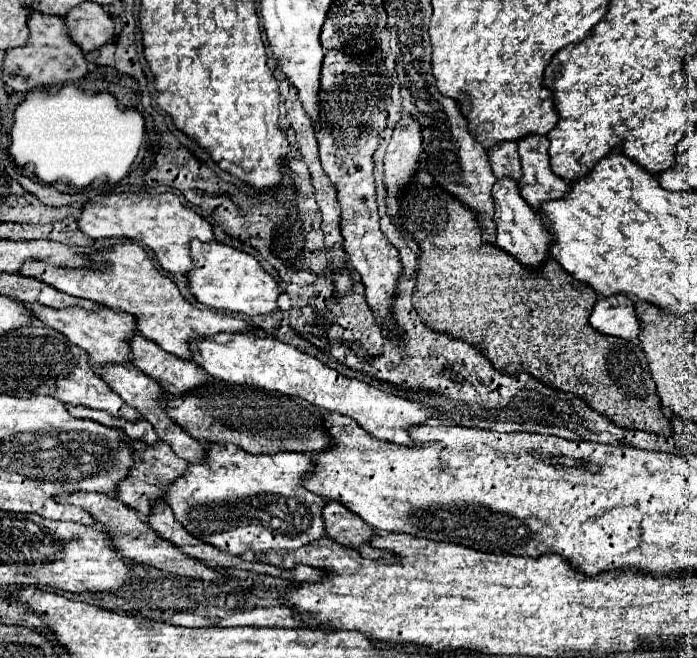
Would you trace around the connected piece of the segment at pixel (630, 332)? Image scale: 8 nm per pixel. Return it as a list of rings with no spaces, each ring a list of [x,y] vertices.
[[[614,294],[608,298],[600,298],[590,314],[590,324],[594,330],[618,336],[624,340],[634,340],[640,334],[640,324],[634,314],[634,304],[624,294]]]

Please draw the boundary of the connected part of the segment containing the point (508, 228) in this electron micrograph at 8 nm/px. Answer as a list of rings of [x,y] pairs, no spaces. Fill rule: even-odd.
[[[498,178],[492,186],[492,198],[494,198],[494,224],[496,224],[496,244],[514,254],[522,264],[536,266],[540,260],[544,262],[550,246],[550,234],[534,208],[526,204],[526,200],[520,196],[518,182],[514,178]]]

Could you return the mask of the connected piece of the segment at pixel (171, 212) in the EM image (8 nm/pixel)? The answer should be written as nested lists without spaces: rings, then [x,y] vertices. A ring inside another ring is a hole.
[[[124,192],[112,196],[96,196],[84,206],[78,218],[78,226],[90,238],[128,238],[136,244],[148,246],[154,250],[160,266],[174,276],[186,276],[194,268],[190,258],[190,242],[194,238],[200,242],[214,242],[212,226],[194,210],[184,206],[174,194],[150,196]]]

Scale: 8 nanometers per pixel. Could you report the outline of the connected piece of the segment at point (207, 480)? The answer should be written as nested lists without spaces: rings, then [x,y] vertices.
[[[208,444],[206,460],[190,464],[188,472],[166,488],[166,504],[176,514],[178,522],[196,538],[218,546],[230,554],[262,554],[268,550],[296,550],[326,536],[322,508],[326,500],[304,488],[304,478],[314,470],[310,454],[280,452],[274,456],[252,456],[234,444]]]

